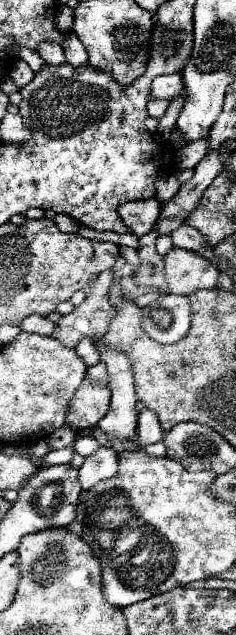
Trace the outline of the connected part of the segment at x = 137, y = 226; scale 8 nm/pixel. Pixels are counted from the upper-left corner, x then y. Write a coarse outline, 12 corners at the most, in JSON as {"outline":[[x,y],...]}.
{"outline":[[133,200],[117,208],[133,236],[151,232],[159,202]]}

